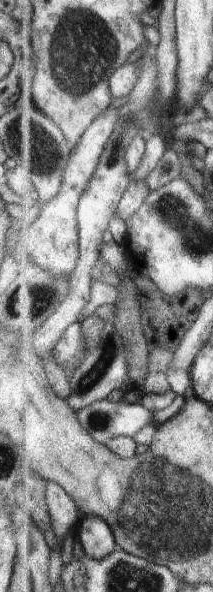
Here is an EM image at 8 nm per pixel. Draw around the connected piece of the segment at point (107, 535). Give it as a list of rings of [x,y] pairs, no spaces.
[[[84,515],[80,525],[80,540],[94,558],[106,558],[122,548],[114,527],[102,516]]]

